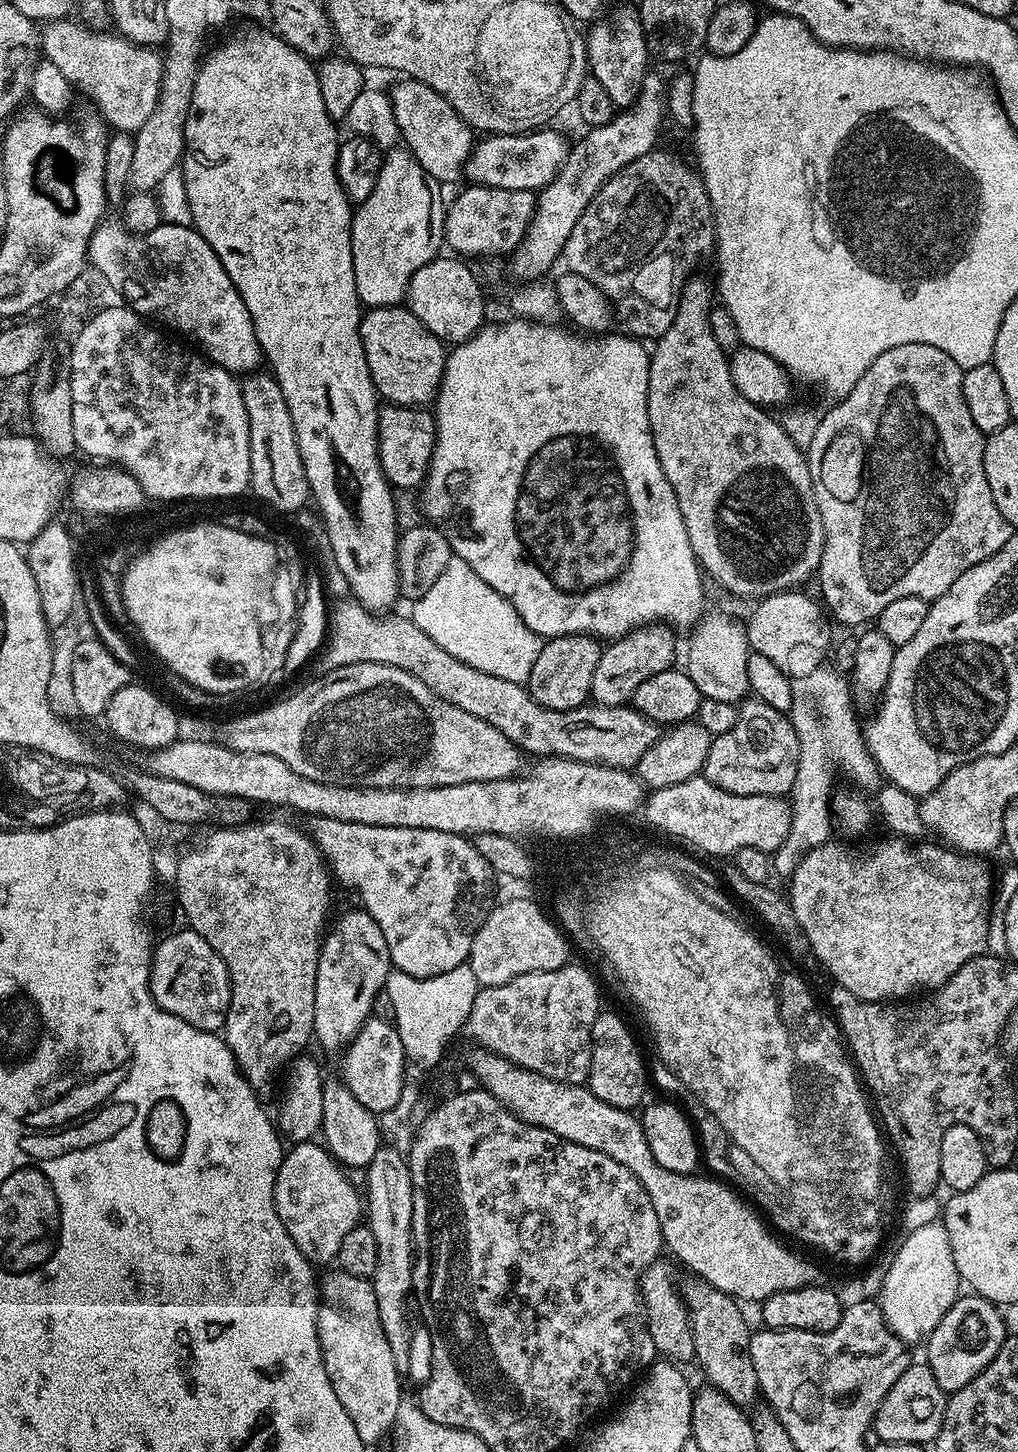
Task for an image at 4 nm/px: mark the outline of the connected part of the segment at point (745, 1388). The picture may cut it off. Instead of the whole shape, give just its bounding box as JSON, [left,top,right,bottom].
[682,1279,760,1406]

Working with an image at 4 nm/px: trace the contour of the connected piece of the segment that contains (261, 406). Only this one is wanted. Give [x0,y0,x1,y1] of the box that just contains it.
[240,370,309,513]

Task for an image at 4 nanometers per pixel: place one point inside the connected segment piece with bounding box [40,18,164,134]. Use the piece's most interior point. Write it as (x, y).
(123, 79)

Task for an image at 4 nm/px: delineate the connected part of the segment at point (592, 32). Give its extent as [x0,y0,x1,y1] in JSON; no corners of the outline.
[586,7,650,110]

